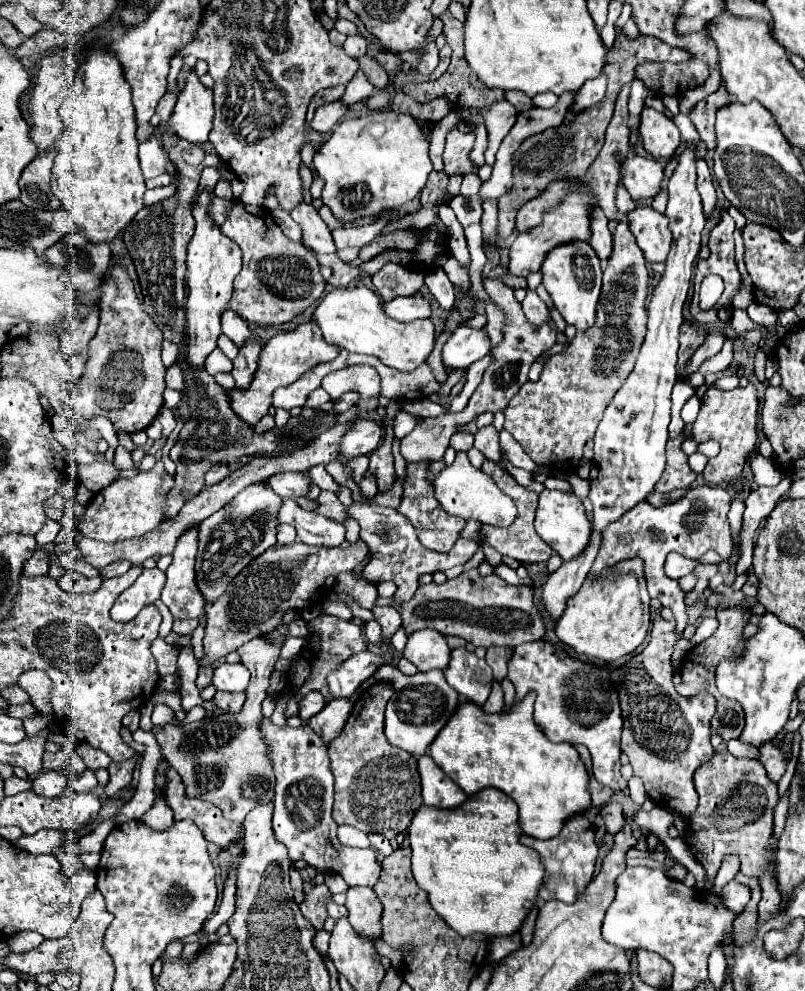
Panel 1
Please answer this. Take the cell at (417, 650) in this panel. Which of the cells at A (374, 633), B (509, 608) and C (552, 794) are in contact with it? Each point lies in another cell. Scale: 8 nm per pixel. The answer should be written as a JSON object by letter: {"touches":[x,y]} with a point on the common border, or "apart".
{"A":"apart","B":{"touches":[428,628]},"C":{"touches":[448,661]}}

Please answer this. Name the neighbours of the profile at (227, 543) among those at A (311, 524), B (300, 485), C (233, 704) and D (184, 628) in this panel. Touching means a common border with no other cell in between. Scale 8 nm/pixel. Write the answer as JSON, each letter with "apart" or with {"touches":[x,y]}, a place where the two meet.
{"A":{"touches":[278,511]},"B":{"touches":[271,490]},"C":"apart","D":"apart"}

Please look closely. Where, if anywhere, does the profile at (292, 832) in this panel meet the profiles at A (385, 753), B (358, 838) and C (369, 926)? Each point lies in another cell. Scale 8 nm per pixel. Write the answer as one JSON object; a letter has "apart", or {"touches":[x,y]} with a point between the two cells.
{"A":{"touches":[333,785]},"B":{"touches":[340,841]},"C":{"touches":[362,885]}}

